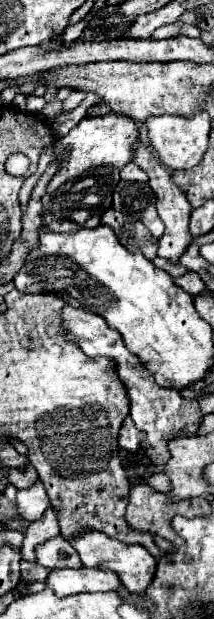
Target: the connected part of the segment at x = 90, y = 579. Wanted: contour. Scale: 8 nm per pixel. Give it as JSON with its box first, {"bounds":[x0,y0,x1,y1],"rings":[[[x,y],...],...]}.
{"bounds":[45,568,121,596],"rings":[[[55,568],[49,572],[45,586],[55,592],[55,596],[73,596],[81,592],[109,592],[121,586],[115,572],[99,568]]]}

